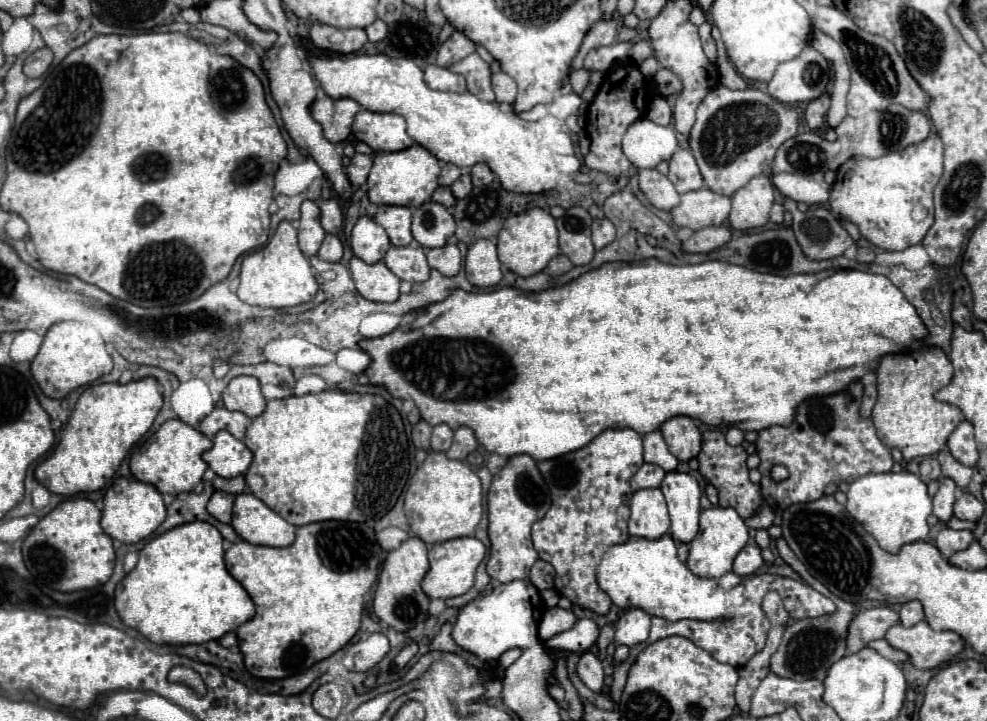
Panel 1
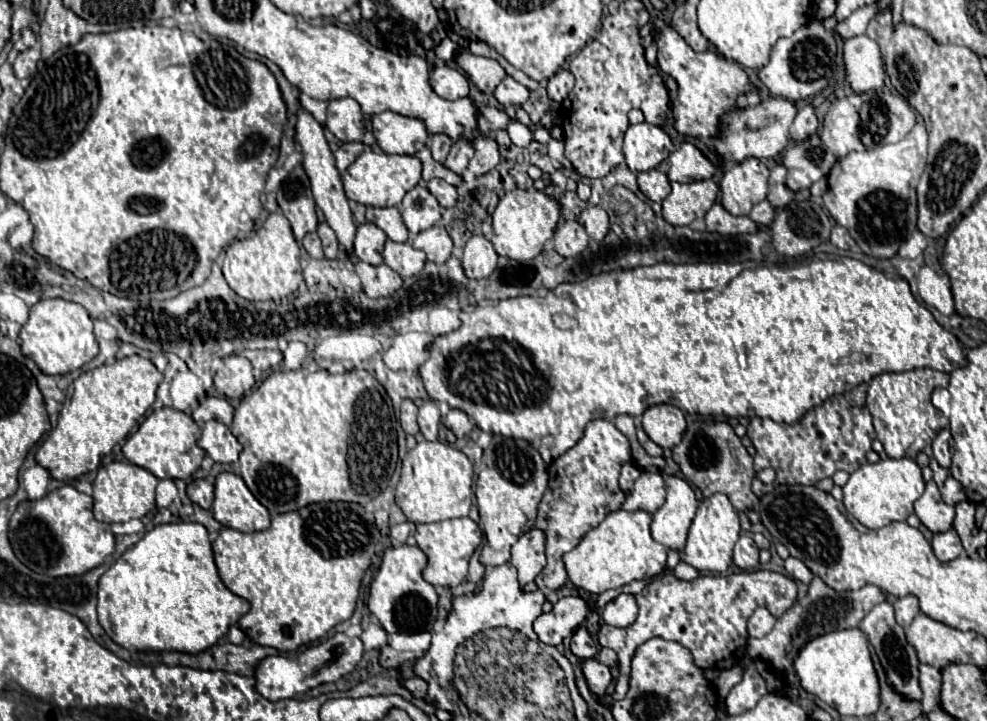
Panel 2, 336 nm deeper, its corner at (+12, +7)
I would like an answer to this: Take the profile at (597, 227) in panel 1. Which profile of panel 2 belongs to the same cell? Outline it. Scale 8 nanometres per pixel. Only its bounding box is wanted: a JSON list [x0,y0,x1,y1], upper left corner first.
[578,203,610,241]

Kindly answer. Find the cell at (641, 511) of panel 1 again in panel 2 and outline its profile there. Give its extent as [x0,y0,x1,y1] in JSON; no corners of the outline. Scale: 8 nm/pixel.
[622,471,666,513]

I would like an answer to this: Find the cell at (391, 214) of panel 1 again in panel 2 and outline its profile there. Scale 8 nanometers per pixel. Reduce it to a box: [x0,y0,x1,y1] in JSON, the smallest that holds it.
[366,207,408,243]

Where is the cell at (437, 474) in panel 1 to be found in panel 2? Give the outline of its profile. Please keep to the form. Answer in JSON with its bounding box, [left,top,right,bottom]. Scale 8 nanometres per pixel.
[396,441,472,523]

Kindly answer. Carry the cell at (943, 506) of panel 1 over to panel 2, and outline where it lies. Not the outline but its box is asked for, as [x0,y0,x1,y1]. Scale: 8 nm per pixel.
[914,481,954,533]

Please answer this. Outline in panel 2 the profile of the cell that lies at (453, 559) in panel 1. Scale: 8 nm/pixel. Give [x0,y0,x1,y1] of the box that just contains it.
[416,517,482,587]

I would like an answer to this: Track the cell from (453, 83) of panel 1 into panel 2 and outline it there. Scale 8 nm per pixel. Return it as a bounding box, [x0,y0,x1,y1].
[430,65,470,101]

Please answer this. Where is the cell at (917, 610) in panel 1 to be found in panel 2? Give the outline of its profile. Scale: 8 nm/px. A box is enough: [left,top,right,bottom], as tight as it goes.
[894,595,920,629]

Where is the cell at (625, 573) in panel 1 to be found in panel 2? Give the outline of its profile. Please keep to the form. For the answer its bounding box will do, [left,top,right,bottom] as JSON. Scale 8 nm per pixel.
[562,511,666,595]

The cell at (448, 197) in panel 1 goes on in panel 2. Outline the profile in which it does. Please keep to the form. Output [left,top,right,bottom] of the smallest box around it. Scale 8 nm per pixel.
[428,179,458,207]

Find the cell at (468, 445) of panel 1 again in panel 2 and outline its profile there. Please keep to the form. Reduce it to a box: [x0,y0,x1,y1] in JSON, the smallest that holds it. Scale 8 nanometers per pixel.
[444,409,472,439]

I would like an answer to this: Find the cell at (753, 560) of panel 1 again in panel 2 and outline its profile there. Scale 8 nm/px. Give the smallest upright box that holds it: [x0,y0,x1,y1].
[734,533,760,569]

